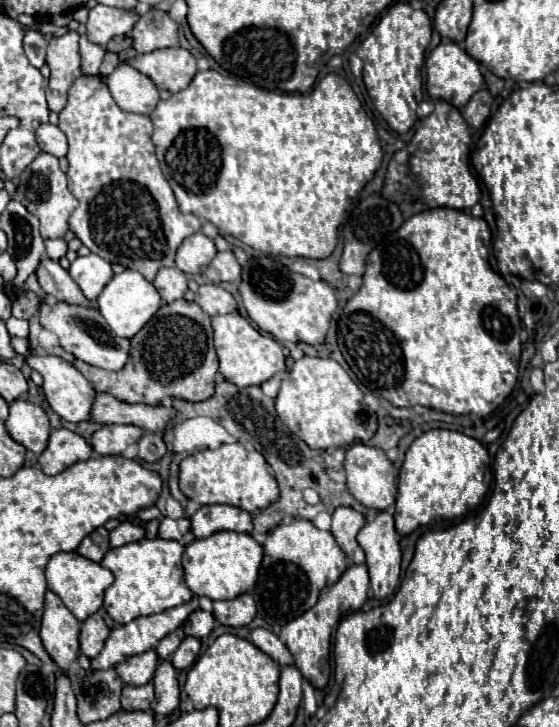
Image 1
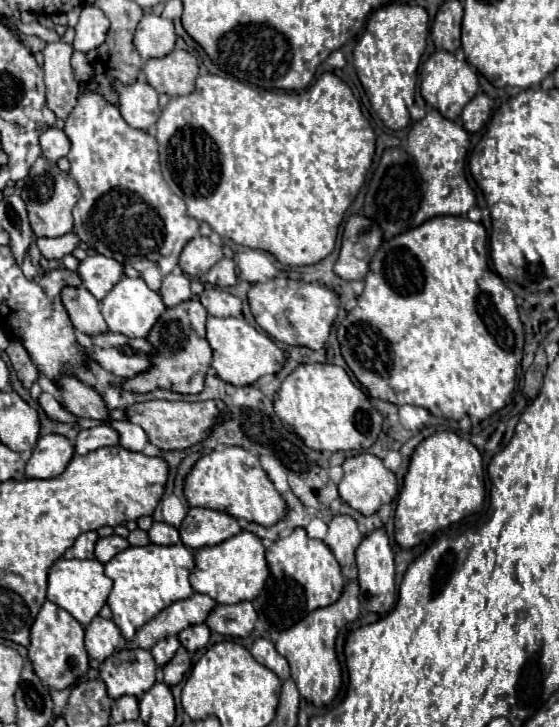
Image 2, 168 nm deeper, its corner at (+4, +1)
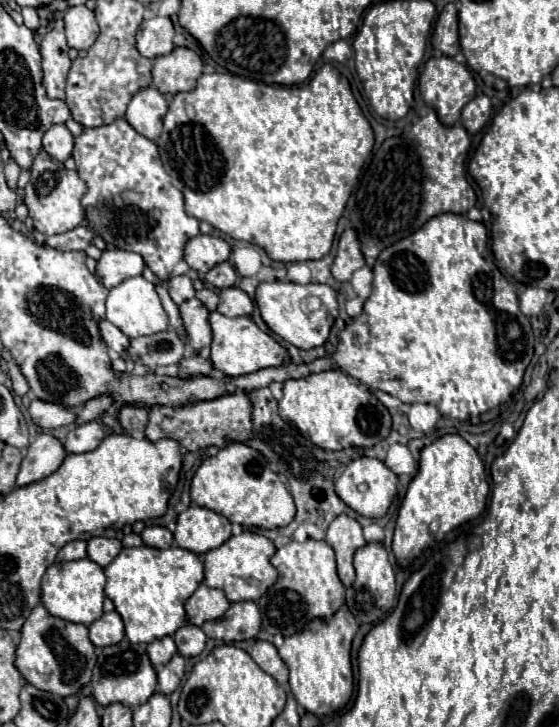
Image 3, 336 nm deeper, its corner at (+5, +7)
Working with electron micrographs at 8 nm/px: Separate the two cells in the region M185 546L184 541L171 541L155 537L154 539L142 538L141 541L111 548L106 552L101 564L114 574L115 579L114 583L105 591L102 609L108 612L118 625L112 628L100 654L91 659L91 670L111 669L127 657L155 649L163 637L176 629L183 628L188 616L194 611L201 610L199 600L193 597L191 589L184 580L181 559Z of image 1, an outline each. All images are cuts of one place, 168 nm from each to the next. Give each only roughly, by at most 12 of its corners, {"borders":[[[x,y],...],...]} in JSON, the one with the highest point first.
{"borders":[[[184,541],[108,550],[102,609],[116,624],[193,599]],[[193,599],[112,628],[91,670],[155,649],[201,610]]]}

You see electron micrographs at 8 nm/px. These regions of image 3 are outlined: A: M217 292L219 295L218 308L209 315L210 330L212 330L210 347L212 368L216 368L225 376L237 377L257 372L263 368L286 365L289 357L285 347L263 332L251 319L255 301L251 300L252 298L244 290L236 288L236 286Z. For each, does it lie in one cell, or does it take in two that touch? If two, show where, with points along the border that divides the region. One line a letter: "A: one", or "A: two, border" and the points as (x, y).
A: two, border (216, 311), (229, 317), (241, 315), (250, 317)

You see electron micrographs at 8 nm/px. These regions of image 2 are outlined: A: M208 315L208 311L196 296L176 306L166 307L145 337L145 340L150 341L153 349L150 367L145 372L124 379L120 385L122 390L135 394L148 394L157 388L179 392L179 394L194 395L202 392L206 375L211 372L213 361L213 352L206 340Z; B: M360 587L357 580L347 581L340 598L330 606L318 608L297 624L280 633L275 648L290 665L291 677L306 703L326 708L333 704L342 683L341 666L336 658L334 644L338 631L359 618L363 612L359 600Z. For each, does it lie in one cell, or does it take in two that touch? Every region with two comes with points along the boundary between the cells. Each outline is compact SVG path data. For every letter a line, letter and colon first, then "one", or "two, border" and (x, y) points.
A: one
B: one

